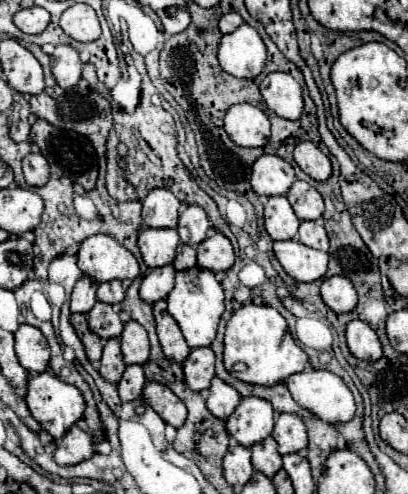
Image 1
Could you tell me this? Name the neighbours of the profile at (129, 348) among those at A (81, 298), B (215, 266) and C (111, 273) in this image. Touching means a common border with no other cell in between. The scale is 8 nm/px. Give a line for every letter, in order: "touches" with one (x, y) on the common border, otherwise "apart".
A: apart
B: apart
C: apart

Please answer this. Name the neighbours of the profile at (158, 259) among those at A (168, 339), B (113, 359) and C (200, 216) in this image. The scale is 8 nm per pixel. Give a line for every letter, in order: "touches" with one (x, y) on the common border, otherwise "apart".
A: apart
B: apart
C: touches (178, 234)

